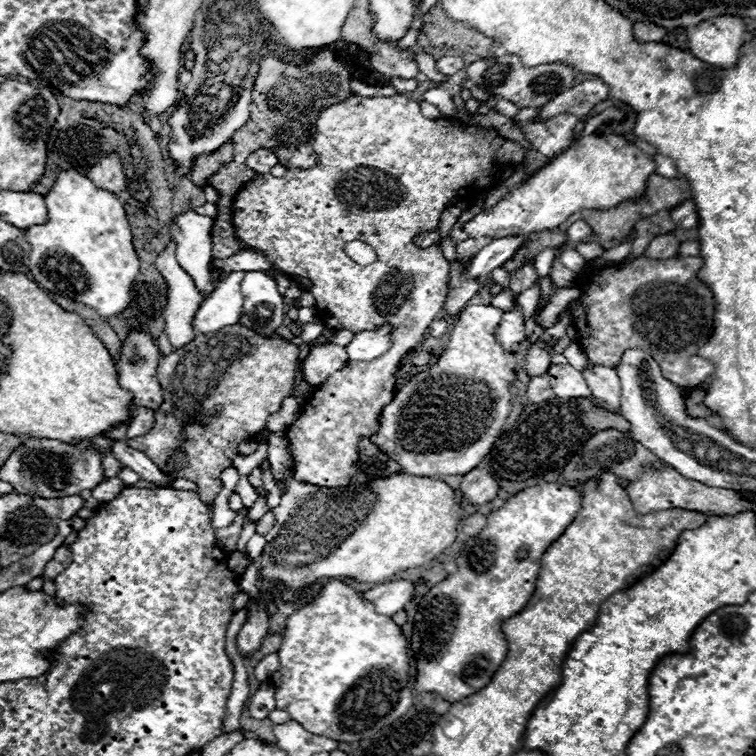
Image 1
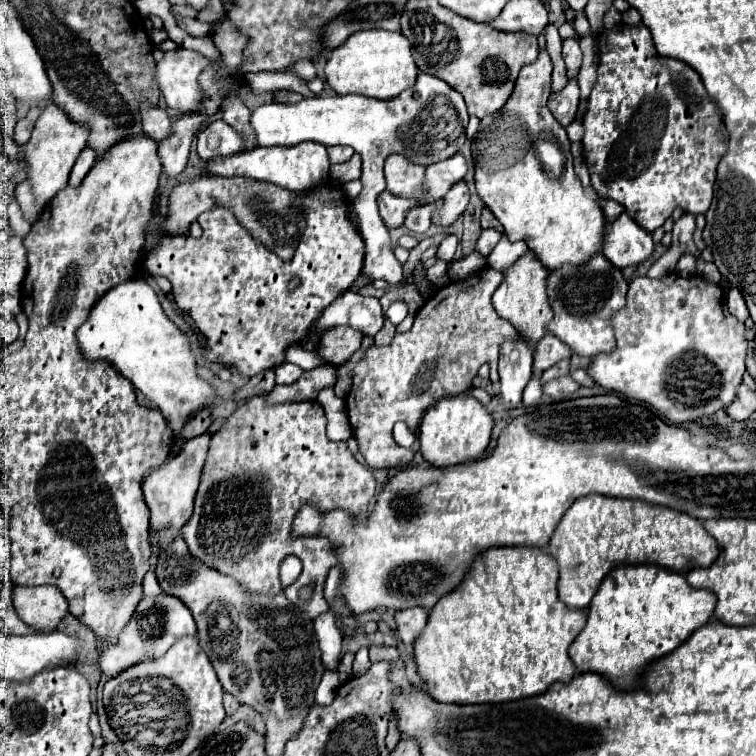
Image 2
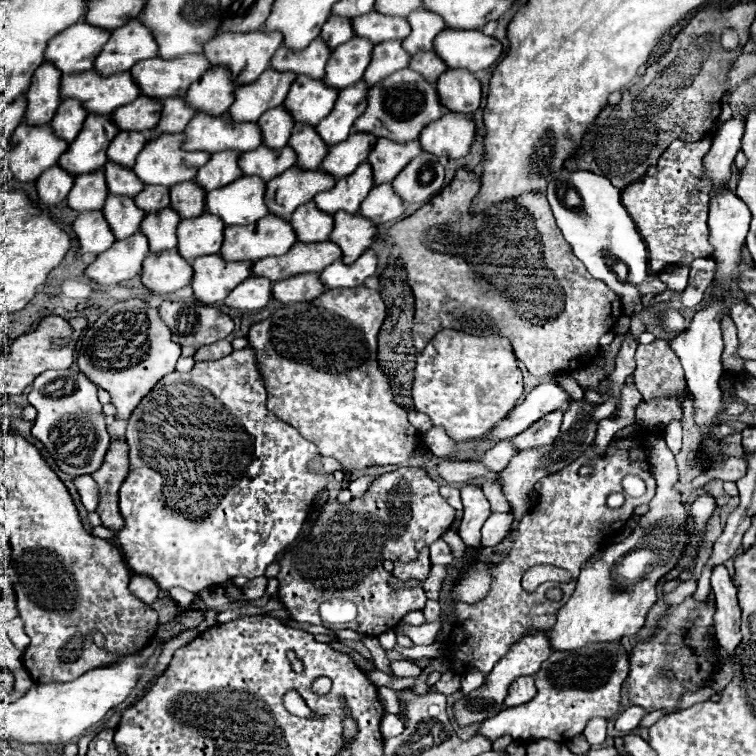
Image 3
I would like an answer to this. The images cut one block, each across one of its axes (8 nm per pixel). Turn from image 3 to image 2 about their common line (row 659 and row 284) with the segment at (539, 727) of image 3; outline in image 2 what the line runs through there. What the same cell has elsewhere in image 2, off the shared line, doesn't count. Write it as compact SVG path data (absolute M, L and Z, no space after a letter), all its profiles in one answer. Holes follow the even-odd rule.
M602 254L594 256L588 264L570 268L564 266L548 274L548 296L554 310L554 318L548 330L566 342L578 356L594 358L596 354L612 352L616 348L616 338L612 332L612 316L626 304L628 282L622 270L608 262Z

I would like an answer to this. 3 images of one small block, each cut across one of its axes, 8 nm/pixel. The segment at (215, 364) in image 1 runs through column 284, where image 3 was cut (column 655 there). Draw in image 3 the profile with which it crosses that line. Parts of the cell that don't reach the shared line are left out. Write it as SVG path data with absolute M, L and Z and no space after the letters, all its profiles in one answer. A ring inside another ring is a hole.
M666 340L640 344L636 350L636 364L636 386L644 400L672 396L680 402L686 400L684 372Z

